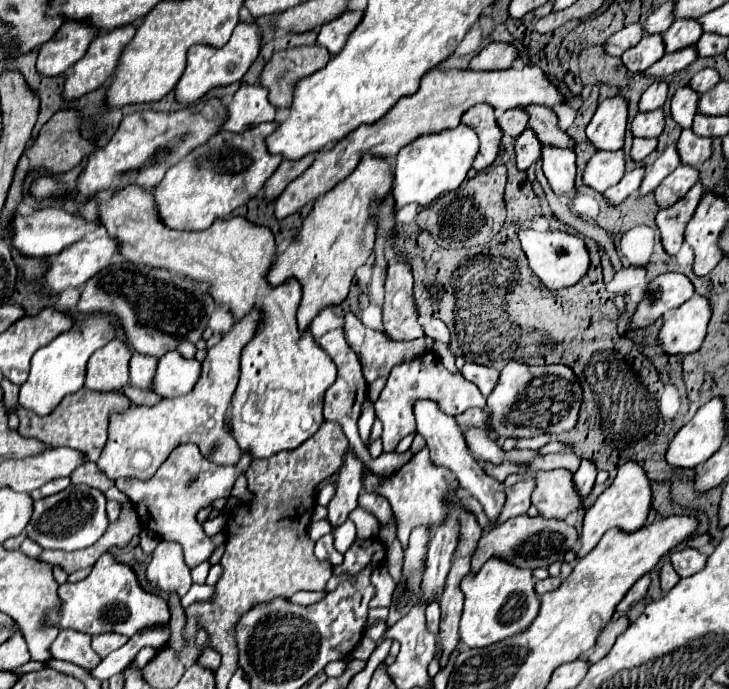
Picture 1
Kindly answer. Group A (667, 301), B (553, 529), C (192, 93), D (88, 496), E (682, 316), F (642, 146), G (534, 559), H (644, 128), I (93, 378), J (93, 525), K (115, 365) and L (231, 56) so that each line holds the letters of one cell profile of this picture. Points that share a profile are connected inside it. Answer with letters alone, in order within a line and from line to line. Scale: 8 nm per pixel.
A
B G
C L
D J
E
F
H
I K

